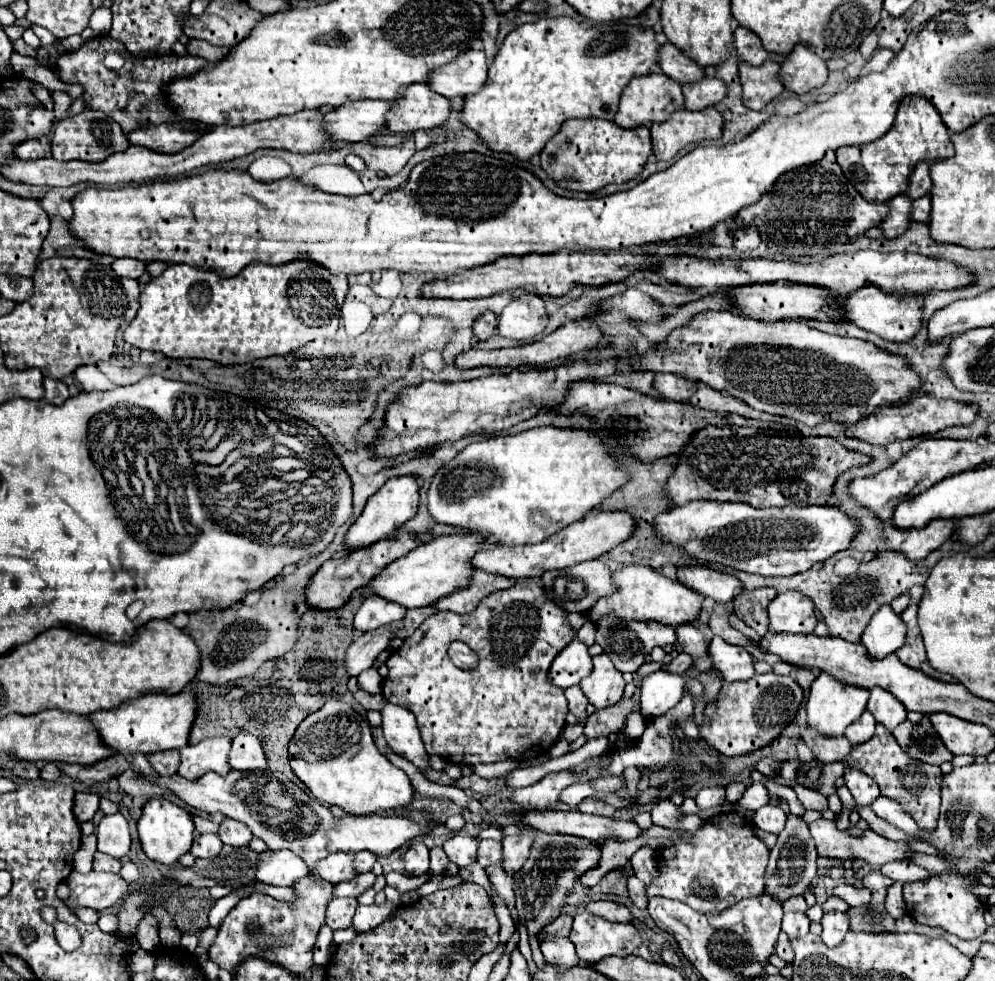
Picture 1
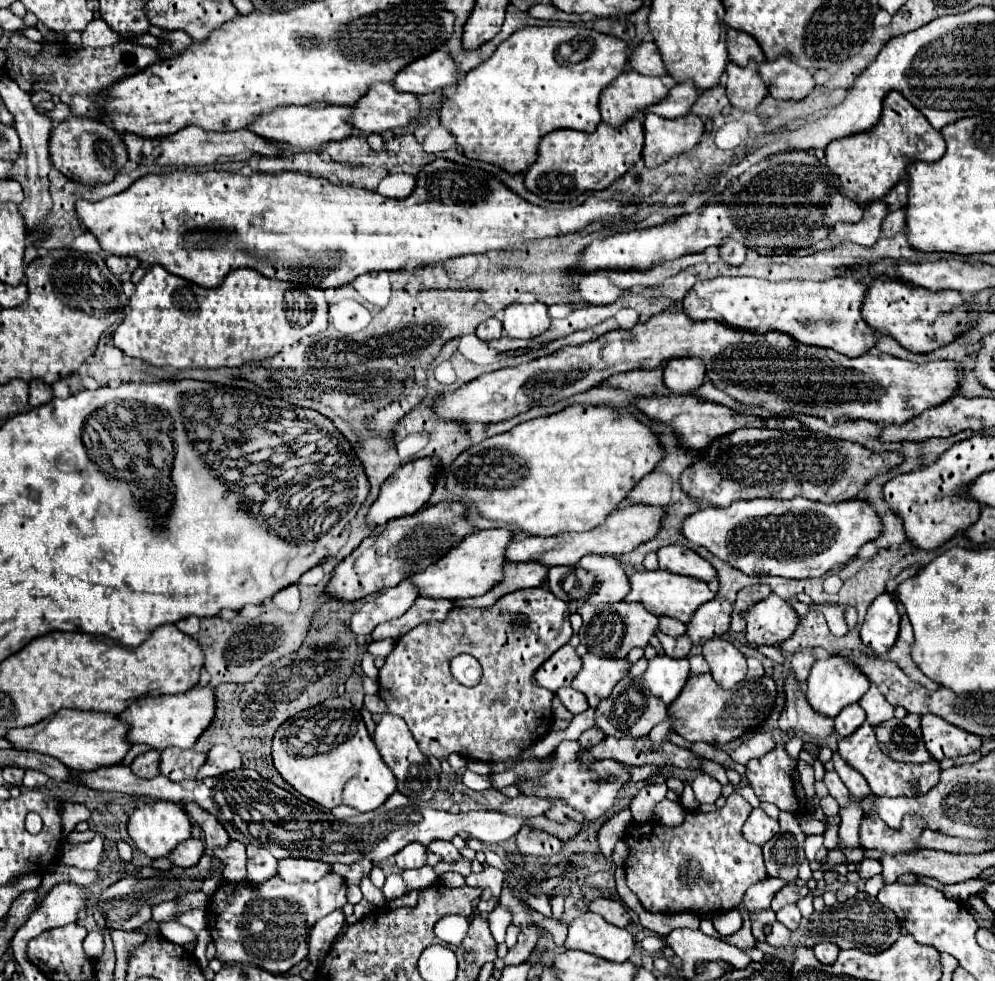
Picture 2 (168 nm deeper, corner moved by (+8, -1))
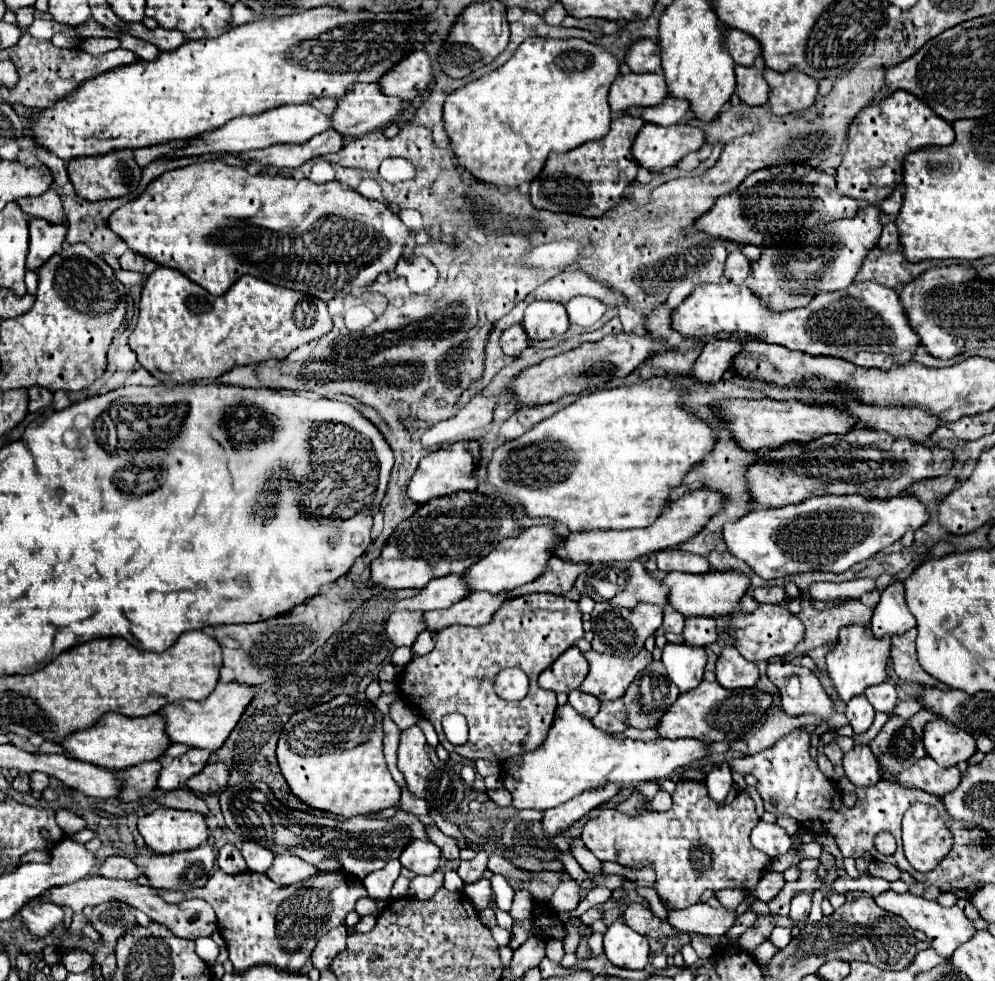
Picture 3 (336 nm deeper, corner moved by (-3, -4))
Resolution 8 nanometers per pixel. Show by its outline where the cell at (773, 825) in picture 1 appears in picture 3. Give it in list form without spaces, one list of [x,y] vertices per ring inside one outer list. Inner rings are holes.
[[[758,822],[758,826],[752,830],[752,846],[758,848],[760,852],[766,852],[770,858],[782,856],[790,850],[792,838],[786,834],[784,828],[778,824],[768,824],[768,822]]]

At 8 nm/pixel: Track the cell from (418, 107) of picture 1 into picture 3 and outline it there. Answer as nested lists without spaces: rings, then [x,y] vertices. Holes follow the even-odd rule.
[[[352,84],[352,88],[348,88],[348,92],[344,94],[344,98],[338,100],[336,110],[330,116],[330,126],[344,134],[344,136],[362,136],[366,132],[372,132],[376,128],[382,128],[390,122],[394,122],[394,118],[398,116],[398,112],[402,110],[402,102],[396,96],[384,96],[378,88],[378,84]]]

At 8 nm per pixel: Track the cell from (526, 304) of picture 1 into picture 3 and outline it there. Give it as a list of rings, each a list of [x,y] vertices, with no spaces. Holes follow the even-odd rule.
[[[532,302],[526,308],[522,322],[530,340],[548,340],[562,336],[570,322],[564,304],[560,302]]]

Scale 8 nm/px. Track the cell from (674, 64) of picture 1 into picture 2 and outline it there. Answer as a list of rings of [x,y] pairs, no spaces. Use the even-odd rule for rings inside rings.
[[[653,41],[641,43],[633,53],[631,53],[631,67],[639,71],[641,75],[651,75],[651,77],[665,77],[667,67],[663,63],[663,57]]]

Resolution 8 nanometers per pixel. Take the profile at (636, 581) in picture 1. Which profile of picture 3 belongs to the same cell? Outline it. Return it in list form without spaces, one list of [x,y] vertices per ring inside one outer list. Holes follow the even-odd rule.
[[[710,570],[706,574],[684,574],[684,572],[672,572],[666,574],[662,580],[670,588],[668,602],[680,610],[680,614],[688,616],[708,616],[708,618],[720,618],[730,614],[738,608],[742,596],[750,588],[750,578],[746,574],[740,574],[738,570]]]

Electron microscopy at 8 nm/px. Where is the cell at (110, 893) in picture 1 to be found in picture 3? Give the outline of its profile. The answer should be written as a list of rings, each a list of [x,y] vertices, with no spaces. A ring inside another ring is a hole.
[[[40,898],[28,900],[28,904],[24,904],[24,908],[20,910],[20,916],[24,924],[30,928],[30,932],[36,934],[38,938],[46,936],[50,930],[64,922],[62,908],[56,904],[48,904]]]

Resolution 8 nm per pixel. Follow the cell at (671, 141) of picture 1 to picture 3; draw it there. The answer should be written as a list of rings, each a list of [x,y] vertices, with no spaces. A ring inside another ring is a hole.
[[[646,124],[632,144],[632,156],[642,168],[660,172],[676,166],[678,160],[690,152],[696,152],[702,144],[704,132],[700,128],[688,124],[674,124],[666,128]]]

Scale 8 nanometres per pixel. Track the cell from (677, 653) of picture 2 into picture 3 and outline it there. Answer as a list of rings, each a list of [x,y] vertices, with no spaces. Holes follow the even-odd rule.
[[[690,616],[684,624],[684,640],[692,646],[708,646],[716,642],[718,630],[716,620],[706,616]]]

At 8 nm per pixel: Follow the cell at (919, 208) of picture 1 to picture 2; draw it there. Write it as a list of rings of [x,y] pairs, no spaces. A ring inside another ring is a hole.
[[[905,209],[891,211],[889,217],[885,219],[885,225],[881,225],[881,229],[883,229],[881,235],[883,237],[893,237],[895,233],[905,231],[905,225],[907,225],[907,221],[905,221]]]

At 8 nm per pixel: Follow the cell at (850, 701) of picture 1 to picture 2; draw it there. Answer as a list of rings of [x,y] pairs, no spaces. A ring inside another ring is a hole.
[[[829,657],[829,659],[821,659],[821,661],[815,661],[811,673],[809,673],[809,679],[807,679],[807,701],[809,705],[825,715],[825,717],[837,717],[841,713],[841,709],[845,709],[847,705],[853,705],[853,703],[859,703],[859,699],[863,697],[863,693],[869,689],[869,681],[867,677],[855,667],[847,667],[849,661],[845,661],[843,657]]]

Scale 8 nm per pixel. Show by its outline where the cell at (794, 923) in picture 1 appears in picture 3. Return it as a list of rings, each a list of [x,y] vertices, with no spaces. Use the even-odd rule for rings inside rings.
[[[800,892],[792,898],[790,904],[790,918],[792,920],[806,920],[812,906],[812,892]]]

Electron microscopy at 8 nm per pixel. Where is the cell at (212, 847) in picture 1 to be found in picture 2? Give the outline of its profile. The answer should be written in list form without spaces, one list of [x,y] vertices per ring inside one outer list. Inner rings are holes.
[[[187,839],[185,843],[181,843],[175,853],[171,853],[171,861],[173,865],[179,865],[179,867],[193,867],[197,865],[197,861],[201,859],[203,855],[203,841],[201,839]]]

